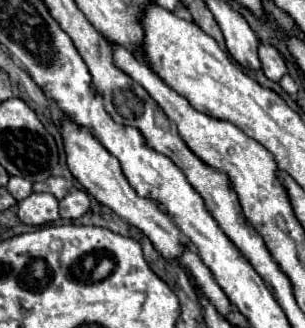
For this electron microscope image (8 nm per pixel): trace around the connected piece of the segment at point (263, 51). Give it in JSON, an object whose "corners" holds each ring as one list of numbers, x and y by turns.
{"corners":[[259,45,259,59,261,59,263,73,271,81,279,81,287,73,285,61,283,61,283,57,279,55,279,51,273,45]]}

